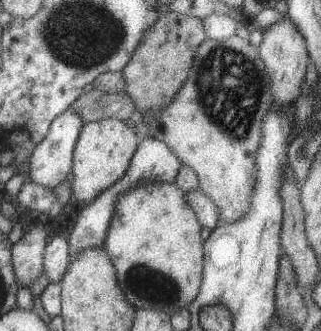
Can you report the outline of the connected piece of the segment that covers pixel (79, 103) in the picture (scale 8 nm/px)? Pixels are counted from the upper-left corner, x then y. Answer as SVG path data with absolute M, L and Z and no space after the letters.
M96 88L84 95L80 94L71 107L85 122L106 118L118 118L124 122L137 110L134 100L125 91L106 94Z

